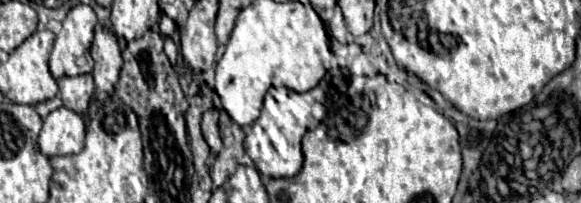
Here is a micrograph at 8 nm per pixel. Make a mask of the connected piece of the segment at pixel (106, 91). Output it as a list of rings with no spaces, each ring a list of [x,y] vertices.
[[[98,25],[90,51],[96,63],[92,71],[94,83],[96,83],[96,95],[100,99],[108,99],[110,93],[114,91],[116,79],[122,67],[122,57],[120,57],[116,35],[110,29],[104,29],[102,25]]]

